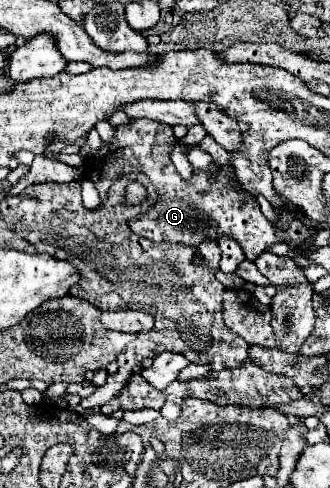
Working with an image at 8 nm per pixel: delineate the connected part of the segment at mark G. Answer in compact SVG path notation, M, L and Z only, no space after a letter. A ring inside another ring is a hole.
M136 118L124 126L118 126L112 142L104 144L106 156L98 176L112 178L138 170L148 174L152 184L158 188L160 200L142 218L130 222L132 232L152 242L172 242L194 248L198 248L206 240L218 242L220 238L228 236L240 244L248 260L254 260L270 244L276 244L274 226L260 212L256 198L242 188L234 168L210 164L206 170L194 170L192 178L184 180L170 160L174 142L176 136L172 132L172 126L164 126L162 122L152 122L146 118ZM212 166L216 166L214 176Z

